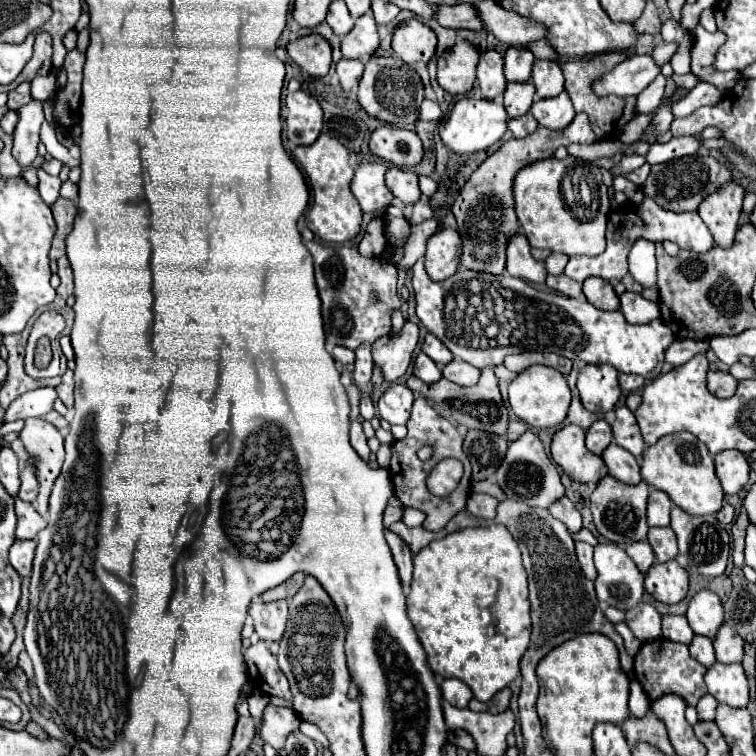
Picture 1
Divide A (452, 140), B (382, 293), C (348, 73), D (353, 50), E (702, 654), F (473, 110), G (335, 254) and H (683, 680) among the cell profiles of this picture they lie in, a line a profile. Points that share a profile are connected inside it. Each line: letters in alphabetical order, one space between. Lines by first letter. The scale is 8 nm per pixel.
A F
B G
C
D
E
H

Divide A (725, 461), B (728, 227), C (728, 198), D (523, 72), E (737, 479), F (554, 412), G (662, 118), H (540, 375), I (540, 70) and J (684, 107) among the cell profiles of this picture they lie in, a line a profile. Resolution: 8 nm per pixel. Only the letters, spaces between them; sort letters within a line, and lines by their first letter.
A E
B C
D
F H
G
I
J

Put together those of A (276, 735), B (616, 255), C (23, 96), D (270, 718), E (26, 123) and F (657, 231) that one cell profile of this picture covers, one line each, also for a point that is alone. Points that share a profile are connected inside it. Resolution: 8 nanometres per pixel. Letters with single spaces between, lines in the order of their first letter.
A D
B F
C
E

